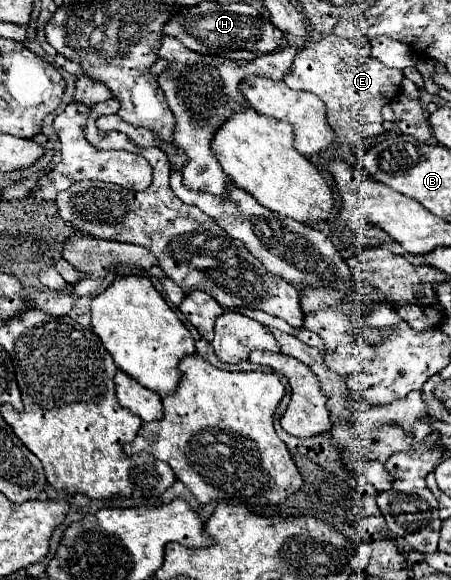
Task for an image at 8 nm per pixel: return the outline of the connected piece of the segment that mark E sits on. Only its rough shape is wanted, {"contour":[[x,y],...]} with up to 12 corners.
{"contour":[[325,35],[283,81],[315,93],[335,141],[383,133],[403,73]]}

